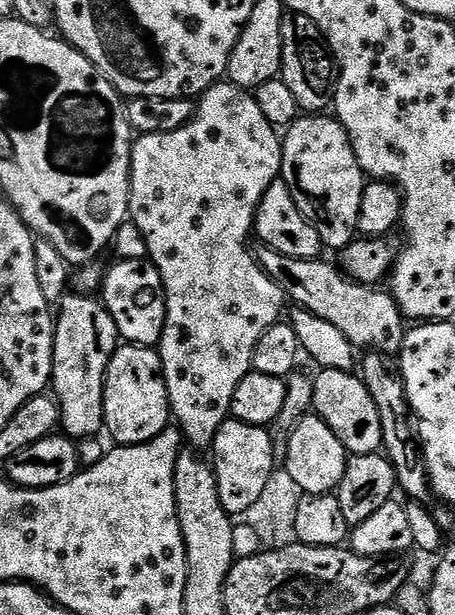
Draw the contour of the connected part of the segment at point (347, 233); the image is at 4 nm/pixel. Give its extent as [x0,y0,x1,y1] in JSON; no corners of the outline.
[281,116,365,252]

